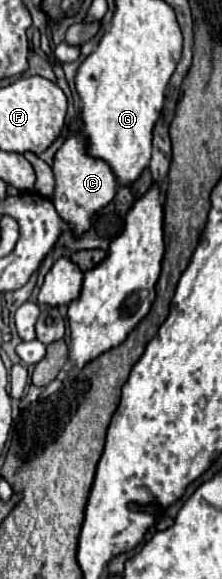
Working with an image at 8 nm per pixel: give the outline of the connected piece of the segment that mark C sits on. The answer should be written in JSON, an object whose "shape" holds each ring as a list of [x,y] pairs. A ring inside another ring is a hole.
{"shape":[[[76,121],[70,127],[70,135],[66,143],[60,147],[60,151],[56,153],[54,165],[52,165],[54,177],[56,177],[56,191],[54,191],[52,203],[58,215],[64,219],[64,223],[72,225],[72,233],[76,237],[88,231],[92,213],[98,213],[102,207],[106,207],[114,199],[114,193],[116,193],[114,173],[110,171],[110,167],[106,167],[102,159],[94,159],[86,155],[86,141],[82,139],[82,135],[78,135],[78,123],[80,121]],[[64,197],[66,197],[66,203],[64,203]]]}

